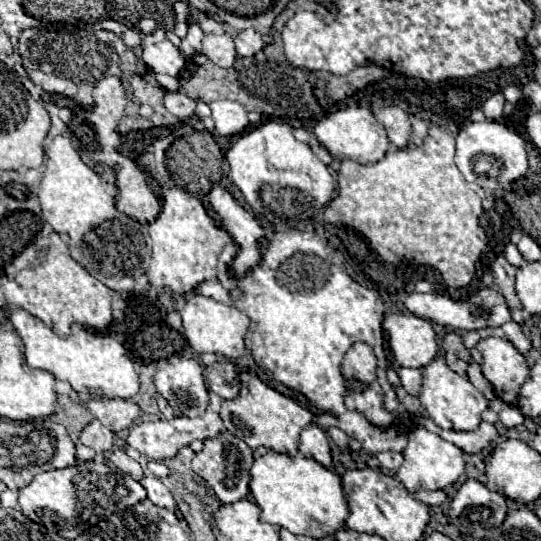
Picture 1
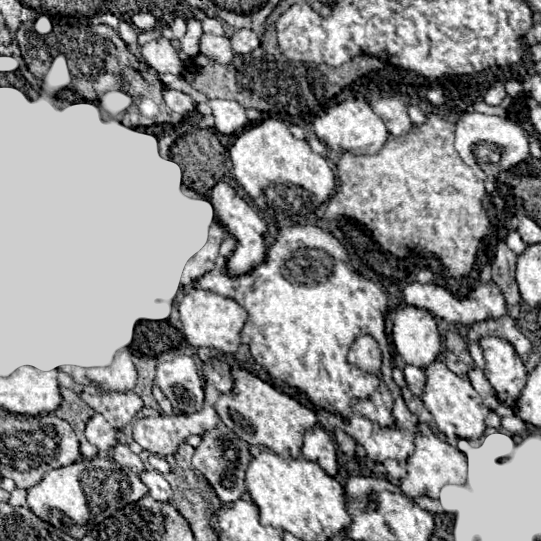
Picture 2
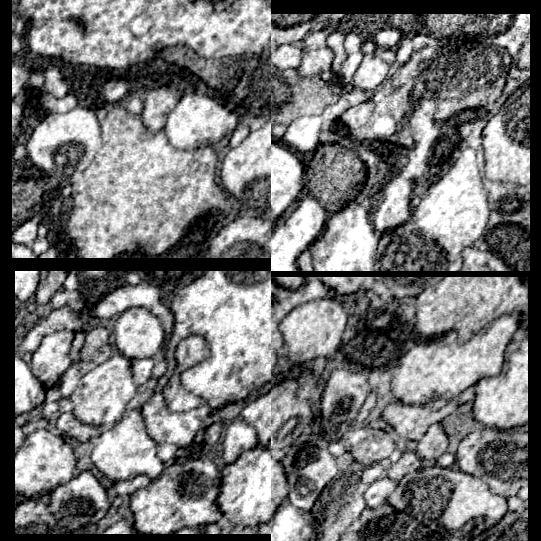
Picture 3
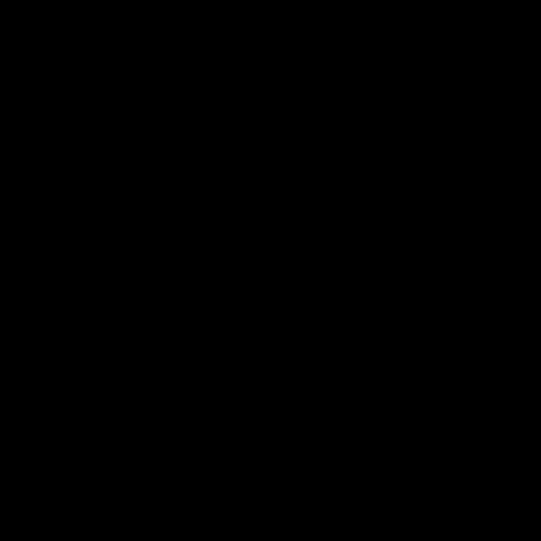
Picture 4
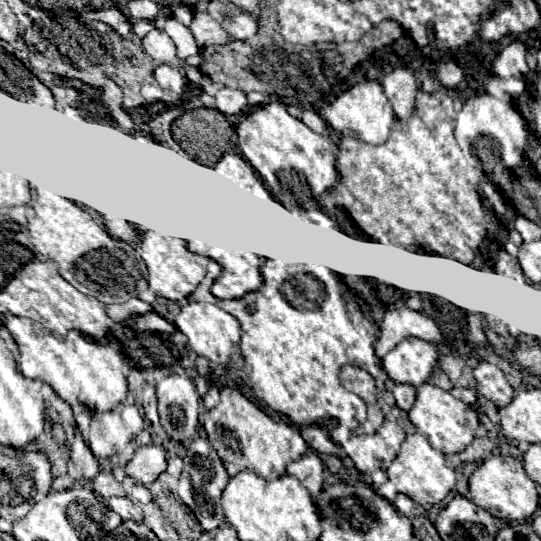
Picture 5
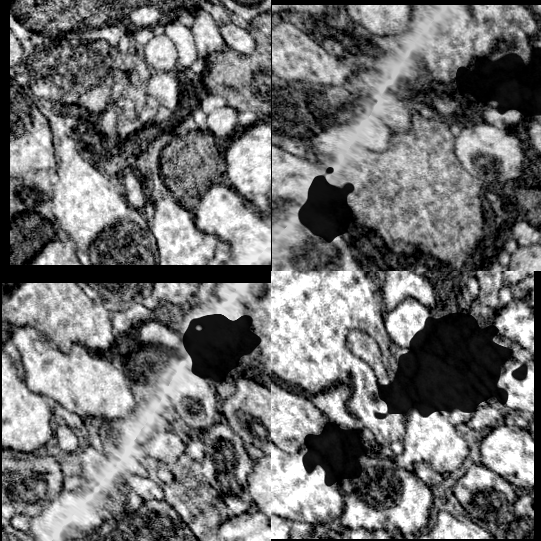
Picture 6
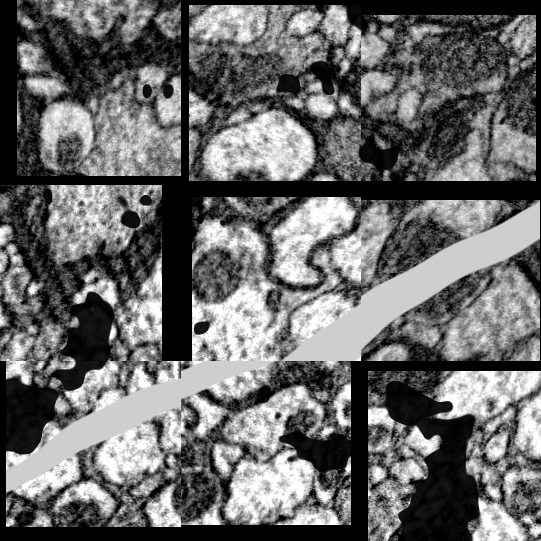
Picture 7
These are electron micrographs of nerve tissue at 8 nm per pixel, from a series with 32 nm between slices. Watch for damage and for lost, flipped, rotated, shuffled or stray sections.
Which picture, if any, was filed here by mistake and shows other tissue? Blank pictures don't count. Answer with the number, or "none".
none

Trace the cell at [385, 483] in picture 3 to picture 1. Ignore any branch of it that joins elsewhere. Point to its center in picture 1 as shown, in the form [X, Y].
[157, 493]

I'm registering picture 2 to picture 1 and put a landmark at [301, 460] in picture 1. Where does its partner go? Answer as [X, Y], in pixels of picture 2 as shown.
[305, 464]

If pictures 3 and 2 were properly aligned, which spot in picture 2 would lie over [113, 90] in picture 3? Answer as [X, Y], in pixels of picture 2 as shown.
[437, 97]

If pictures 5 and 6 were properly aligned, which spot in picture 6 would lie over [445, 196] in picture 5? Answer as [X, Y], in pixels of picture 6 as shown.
[449, 201]

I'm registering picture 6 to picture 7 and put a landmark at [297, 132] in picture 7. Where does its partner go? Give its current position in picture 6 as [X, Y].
[241, 148]

